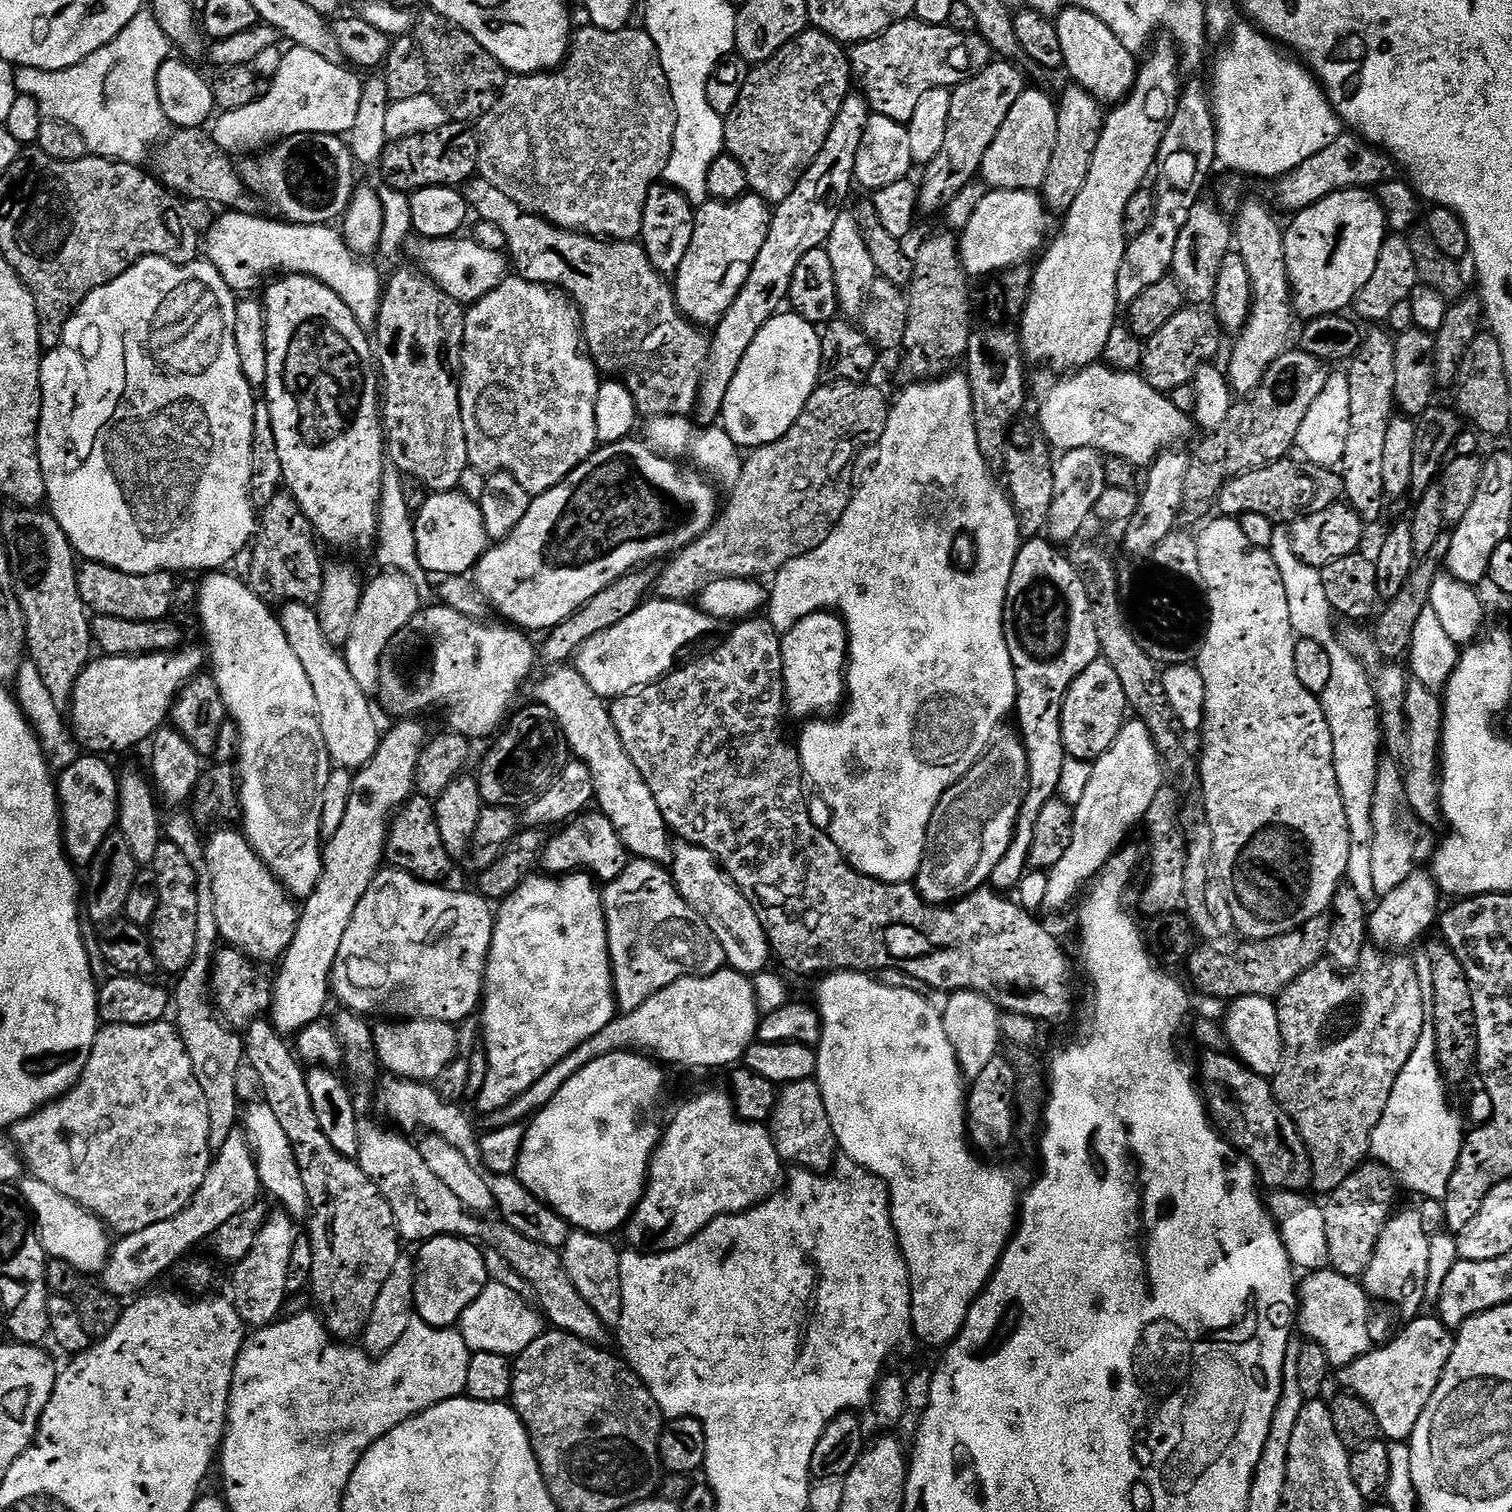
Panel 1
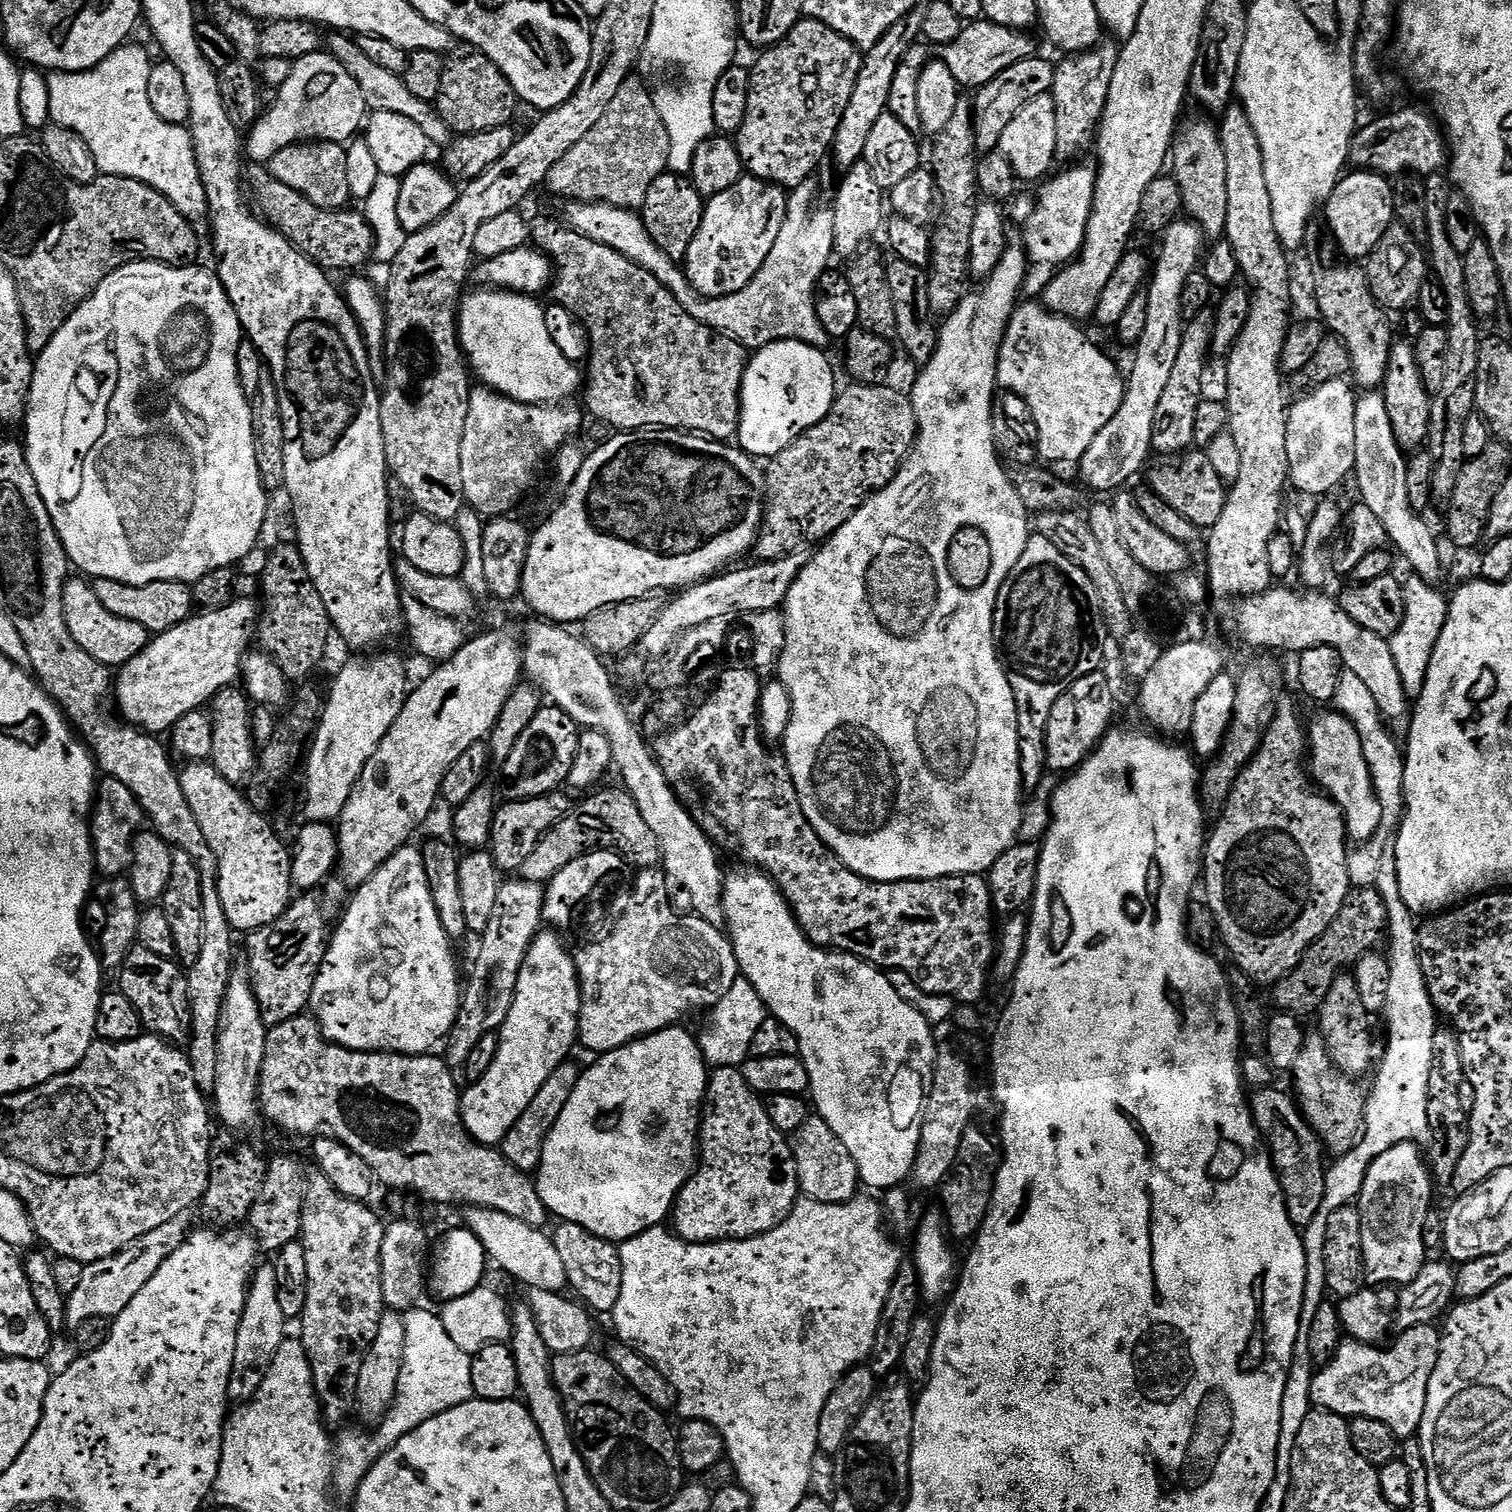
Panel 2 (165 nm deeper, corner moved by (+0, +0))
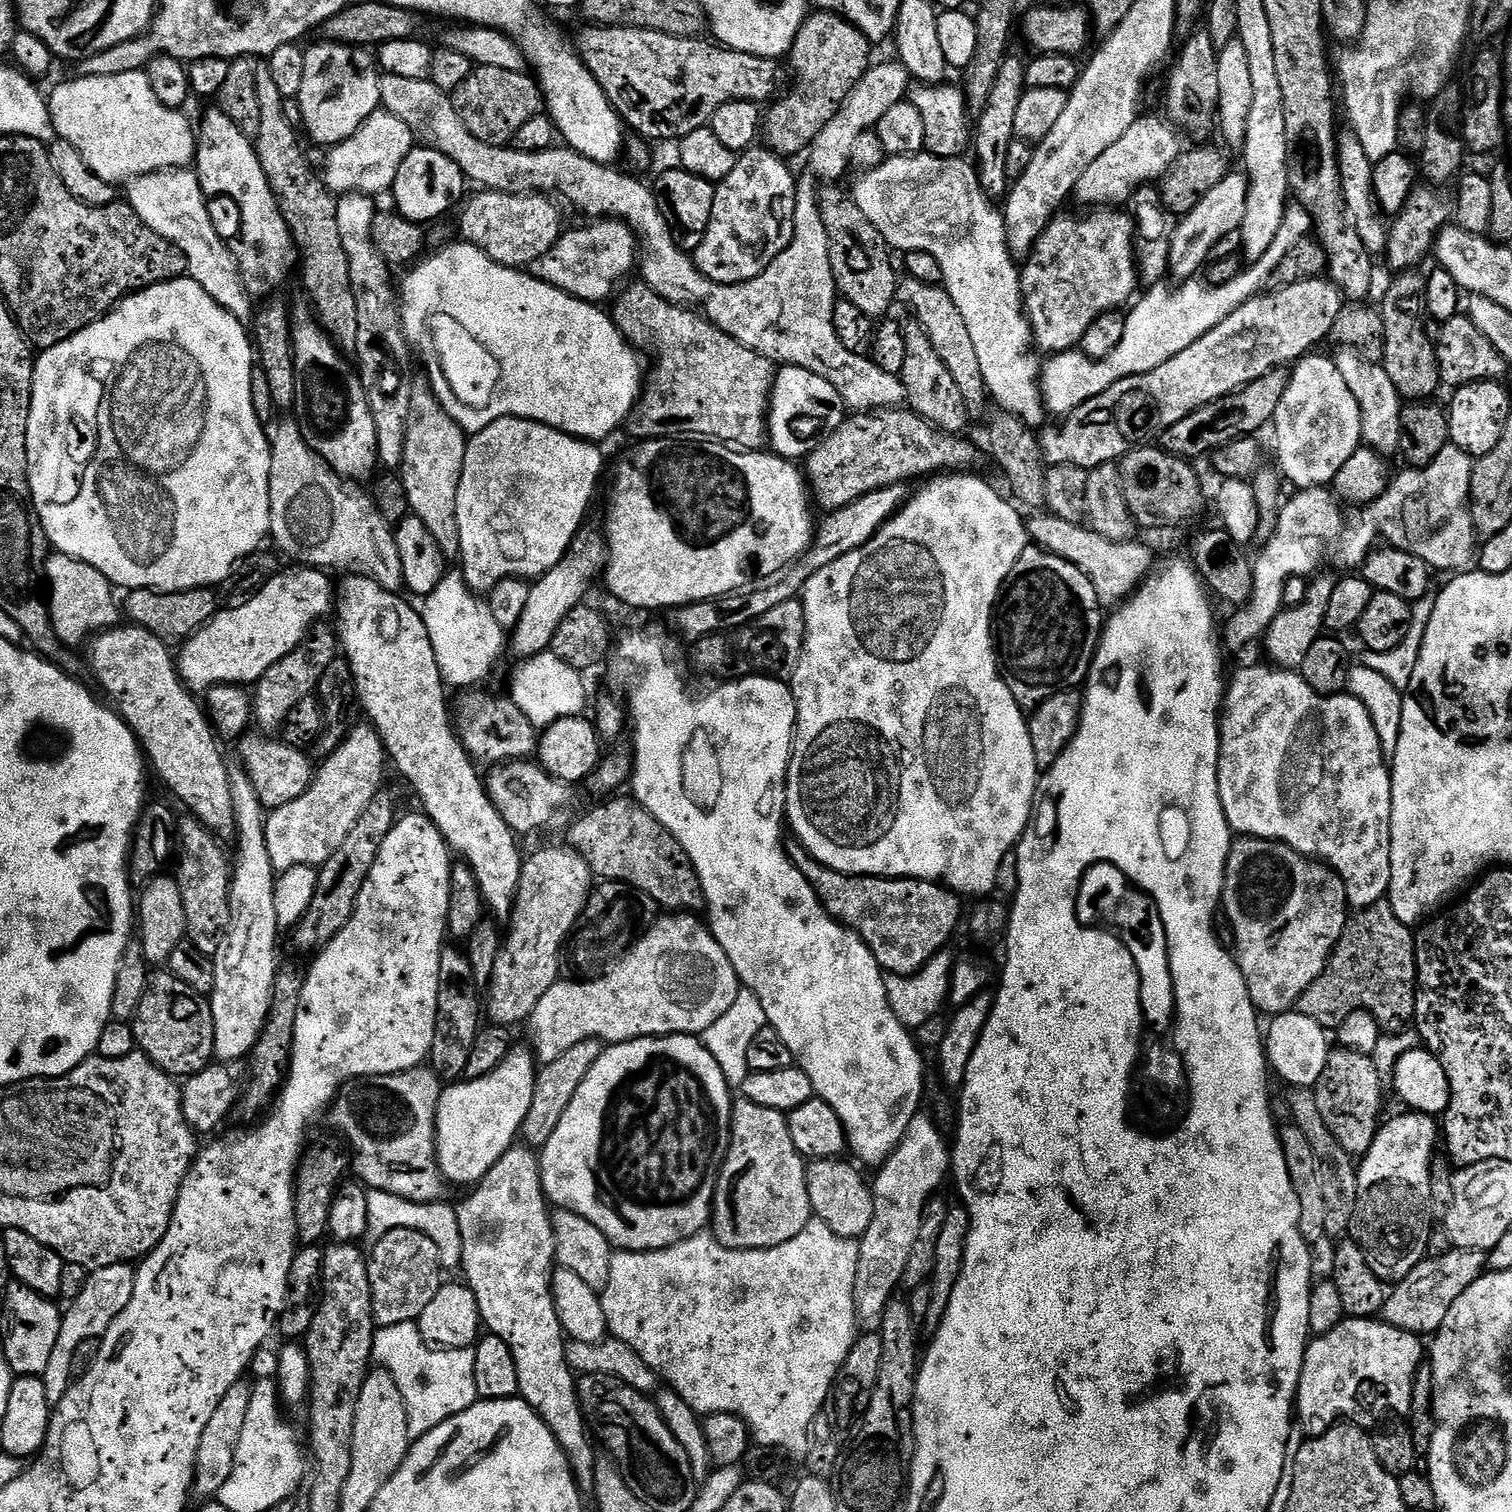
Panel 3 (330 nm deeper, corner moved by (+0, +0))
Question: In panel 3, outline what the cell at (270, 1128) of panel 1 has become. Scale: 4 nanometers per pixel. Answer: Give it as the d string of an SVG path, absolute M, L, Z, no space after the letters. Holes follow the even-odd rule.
M229 767L228 777L234 798L238 837L240 836L240 857L235 857L234 860L232 917L222 938L222 946L218 946L218 954L214 957L214 990L210 997L214 1014L215 1059L220 1062L240 1060L243 1056L245 1059L258 1042L270 1010L278 967L278 925L274 914L277 873L270 862L270 850L266 844L266 809L258 798L258 790L254 790L254 782L250 782L243 767Z

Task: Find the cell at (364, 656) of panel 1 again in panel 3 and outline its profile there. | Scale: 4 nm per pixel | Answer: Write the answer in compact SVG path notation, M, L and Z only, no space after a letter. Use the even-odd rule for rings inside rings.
M371 726L353 727L333 756L319 765L312 777L312 785L290 806L273 808L267 813L266 844L270 850L270 862L277 873L294 866L322 866L346 842L350 830L372 805L372 799L384 785L386 753L380 733Z

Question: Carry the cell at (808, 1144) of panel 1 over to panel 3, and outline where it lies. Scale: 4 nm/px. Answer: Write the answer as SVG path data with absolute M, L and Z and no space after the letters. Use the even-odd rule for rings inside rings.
M847 1159L812 1160L807 1165L808 1189L815 1219L820 1220L834 1234L847 1240L859 1241L870 1226L870 1218L874 1218L874 1198L872 1184L864 1181L861 1169L855 1163L847 1164Z

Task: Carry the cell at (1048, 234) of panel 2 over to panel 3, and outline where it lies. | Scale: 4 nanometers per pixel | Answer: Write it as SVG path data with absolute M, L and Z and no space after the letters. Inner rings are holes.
M1141 115L1130 126L1130 130L1126 130L1126 134L1122 134L1122 138L1118 138L1110 150L1106 150L1106 154L1090 162L1086 174L1078 178L1075 199L1088 204L1084 206L1127 205L1137 188L1159 181L1166 170L1170 170L1170 162L1174 162L1174 158L1178 158L1182 151L1179 135L1181 133L1167 119Z

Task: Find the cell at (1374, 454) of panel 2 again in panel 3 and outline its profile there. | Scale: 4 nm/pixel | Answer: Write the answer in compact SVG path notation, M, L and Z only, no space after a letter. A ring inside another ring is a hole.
M1340 350L1334 359L1338 366L1338 374L1346 381L1350 394L1354 394L1354 402L1358 402L1360 411L1360 435L1367 447L1381 454L1395 453L1399 446L1399 414L1402 397L1390 382L1390 374L1386 374L1383 363L1375 364L1360 356L1356 350Z

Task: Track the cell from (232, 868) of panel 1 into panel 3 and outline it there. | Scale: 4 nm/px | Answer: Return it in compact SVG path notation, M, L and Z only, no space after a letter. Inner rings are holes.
M128 622L123 626L107 628L99 636L92 637L92 649L88 660L92 663L92 672L100 683L100 688L109 696L107 699L114 705L115 711L128 723L135 734L147 763L164 779L164 784L185 804L187 811L196 816L207 828L221 838L237 831L234 798L230 792L228 777L229 761L224 761L220 748L216 745L217 733L214 731L210 717L200 704L192 689L184 685L180 671L176 668L177 657L162 638L150 634L150 630L137 628Z

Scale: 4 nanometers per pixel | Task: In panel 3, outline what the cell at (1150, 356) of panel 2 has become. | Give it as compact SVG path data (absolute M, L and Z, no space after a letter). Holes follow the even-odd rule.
M1232 170L1190 214L1186 214L1177 223L1174 230L1174 242L1170 246L1170 266L1168 267L1171 279L1173 281L1183 282L1193 279L1209 263L1214 246L1226 238L1226 234L1237 231L1246 218L1246 194L1248 193L1248 178L1243 171Z

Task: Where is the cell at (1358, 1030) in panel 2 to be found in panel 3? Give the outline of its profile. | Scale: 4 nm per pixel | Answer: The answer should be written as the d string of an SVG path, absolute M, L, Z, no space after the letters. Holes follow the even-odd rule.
M1351 1046L1333 1047L1328 1053L1326 1070L1322 1074L1319 1084L1315 1087L1318 1107L1322 1112L1326 1126L1334 1134L1334 1138L1345 1148L1353 1157L1363 1157L1370 1150L1376 1130L1381 1123L1380 1107L1384 1104L1384 1084L1380 1081L1382 1070L1376 1065L1375 1059L1371 1055L1358 1052Z

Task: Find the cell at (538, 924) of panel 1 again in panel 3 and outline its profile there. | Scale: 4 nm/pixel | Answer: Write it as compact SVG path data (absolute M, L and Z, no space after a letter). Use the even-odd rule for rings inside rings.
M513 1047L498 1070L490 1070L490 1074L477 1080L449 1083L441 1091L436 1107L436 1161L440 1163L440 1172L449 1185L479 1184L480 1179L494 1166L494 1162L498 1162L498 1158L502 1158L502 1154L506 1154L506 1150L517 1143L526 1110L530 1110L530 1101L534 1099L538 1071L533 1053L525 1048Z

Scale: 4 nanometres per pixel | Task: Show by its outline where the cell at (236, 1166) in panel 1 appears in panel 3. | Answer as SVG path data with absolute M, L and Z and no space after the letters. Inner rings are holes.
M131 1263L97 1268L89 1275L88 1281L76 1300L67 1305L68 1312L66 1308L60 1322L58 1342L54 1342L50 1363L47 1364L42 1377L49 1405L55 1406L67 1394L73 1383L74 1377L70 1370L70 1362L74 1350L78 1350L78 1346L82 1346L82 1342L100 1340L108 1333L108 1327L114 1322L114 1318L118 1318L118 1314L122 1314L122 1310L126 1310L134 1292L135 1281L136 1268Z

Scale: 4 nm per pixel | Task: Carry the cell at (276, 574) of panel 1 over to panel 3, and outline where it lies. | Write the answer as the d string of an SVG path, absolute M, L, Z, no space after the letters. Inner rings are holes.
M320 626L303 640L294 651L286 654L282 662L274 662L270 670L254 685L254 724L261 733L276 734L283 729L290 710L305 698L313 695L320 687L320 679L326 674L326 668L338 659L338 636L325 626Z

